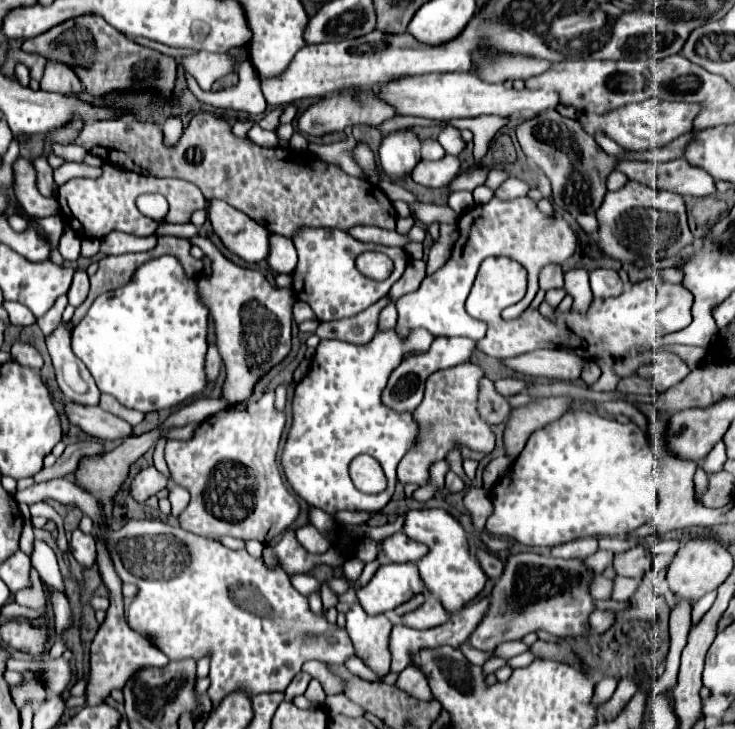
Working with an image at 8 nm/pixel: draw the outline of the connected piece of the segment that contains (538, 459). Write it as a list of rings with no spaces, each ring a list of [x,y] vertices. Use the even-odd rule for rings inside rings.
[[[571,408],[549,428],[533,432],[513,466],[491,488],[493,512],[485,522],[485,530],[491,536],[509,538],[517,544],[557,546],[583,536],[627,536],[647,524],[659,504],[657,488],[651,480],[655,458],[645,432],[633,422],[619,424],[609,416],[585,408]]]

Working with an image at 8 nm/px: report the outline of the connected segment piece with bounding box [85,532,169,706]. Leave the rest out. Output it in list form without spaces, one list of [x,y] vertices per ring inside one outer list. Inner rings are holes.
[[[93,532],[93,538],[97,542],[97,566],[99,566],[99,574],[103,580],[103,586],[109,590],[109,610],[107,610],[107,618],[105,622],[99,626],[93,642],[91,642],[91,656],[89,656],[89,678],[87,678],[87,688],[85,688],[85,696],[87,696],[87,706],[97,706],[99,702],[103,702],[111,690],[115,688],[123,688],[123,684],[129,680],[129,676],[143,668],[143,666],[165,666],[169,662],[169,658],[153,648],[147,640],[143,640],[143,636],[139,636],[135,630],[129,628],[129,624],[125,622],[125,608],[123,608],[123,582],[119,580],[119,574],[115,572],[111,554],[107,552],[107,544],[101,536],[97,536]]]

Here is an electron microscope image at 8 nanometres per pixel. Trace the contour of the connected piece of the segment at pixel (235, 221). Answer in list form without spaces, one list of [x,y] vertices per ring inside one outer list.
[[[207,200],[207,216],[223,246],[245,262],[259,262],[269,254],[269,232],[223,200]]]

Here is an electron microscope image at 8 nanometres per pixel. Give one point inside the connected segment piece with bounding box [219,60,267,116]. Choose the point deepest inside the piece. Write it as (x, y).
(246, 96)

